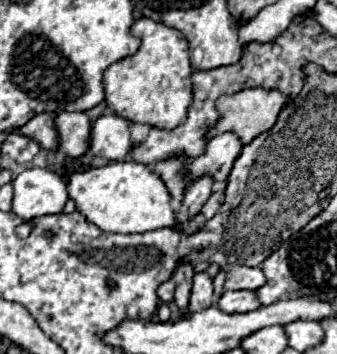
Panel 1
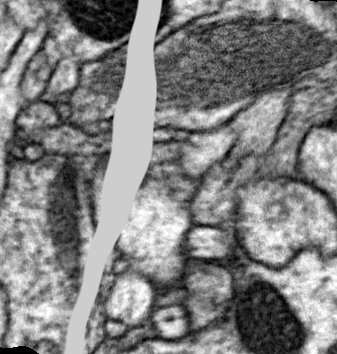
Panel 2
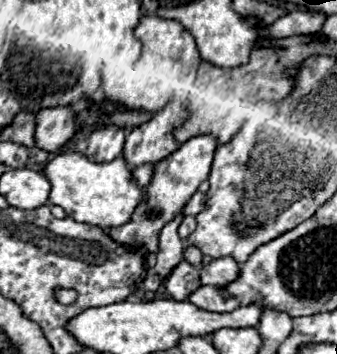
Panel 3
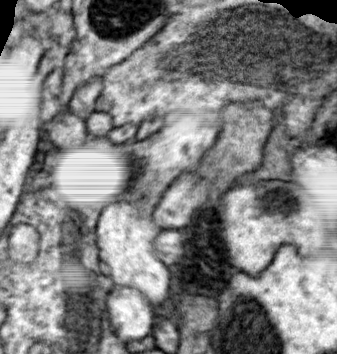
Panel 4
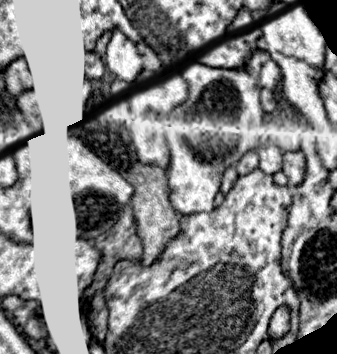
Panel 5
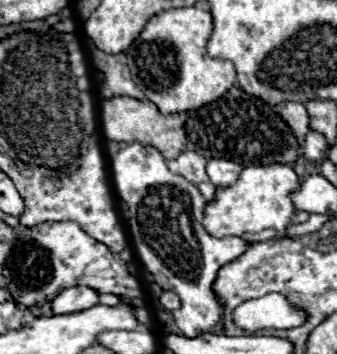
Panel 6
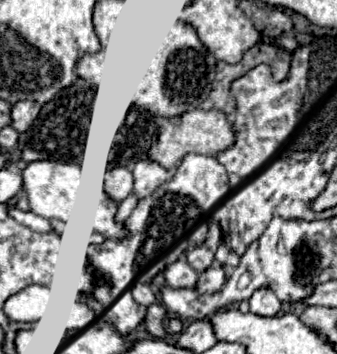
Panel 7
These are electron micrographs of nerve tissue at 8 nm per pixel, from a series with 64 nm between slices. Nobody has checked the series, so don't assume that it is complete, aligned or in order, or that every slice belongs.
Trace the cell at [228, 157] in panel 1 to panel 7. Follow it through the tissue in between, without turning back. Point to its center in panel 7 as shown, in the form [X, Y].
[170, 232]

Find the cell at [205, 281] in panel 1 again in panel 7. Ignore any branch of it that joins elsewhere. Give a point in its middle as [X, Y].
[180, 275]

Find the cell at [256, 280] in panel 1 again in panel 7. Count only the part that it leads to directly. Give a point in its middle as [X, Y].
[212, 281]

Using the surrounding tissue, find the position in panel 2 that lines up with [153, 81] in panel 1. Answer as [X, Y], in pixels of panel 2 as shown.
[279, 219]

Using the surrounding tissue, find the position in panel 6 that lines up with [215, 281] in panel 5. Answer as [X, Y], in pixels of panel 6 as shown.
[70, 146]

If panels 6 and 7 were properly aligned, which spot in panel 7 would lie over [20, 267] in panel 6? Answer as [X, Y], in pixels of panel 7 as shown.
[314, 263]

